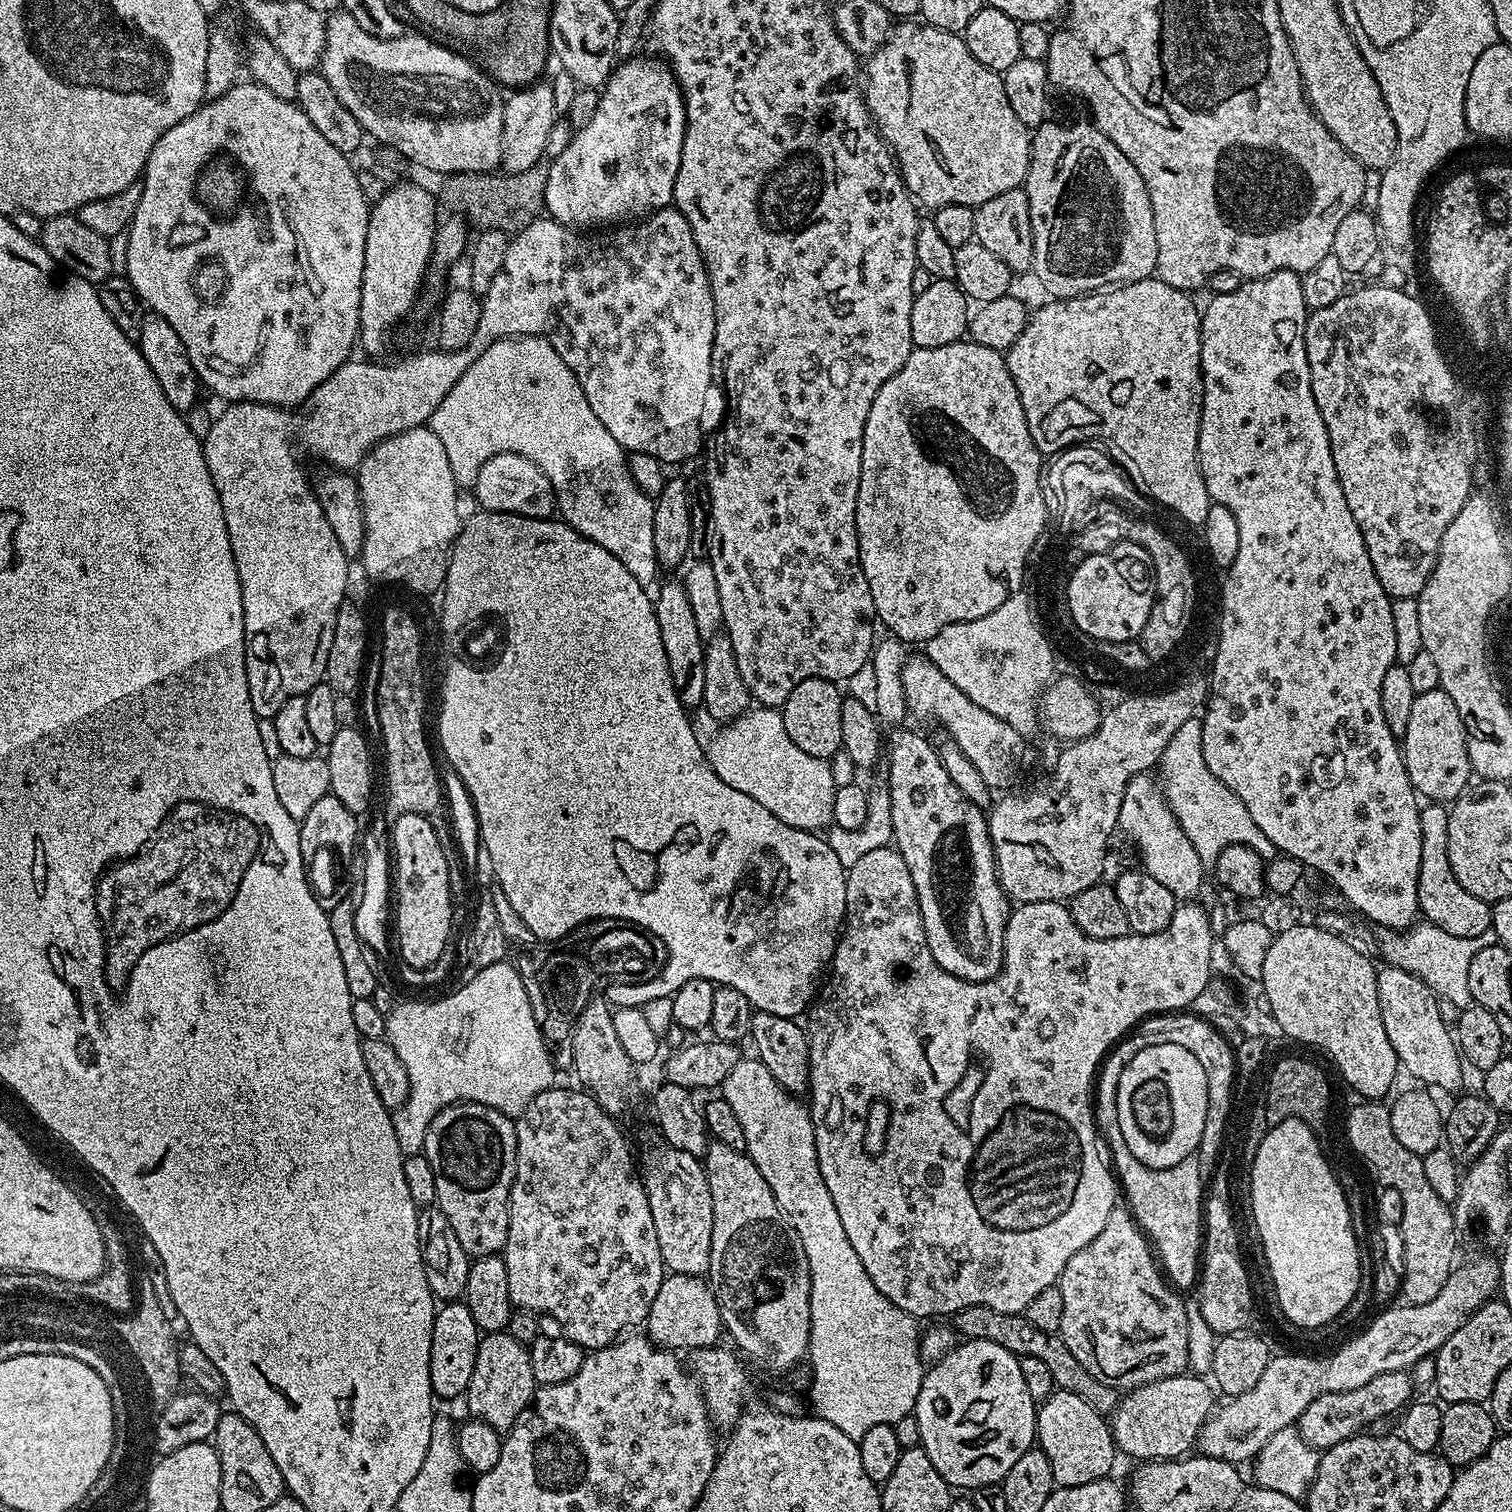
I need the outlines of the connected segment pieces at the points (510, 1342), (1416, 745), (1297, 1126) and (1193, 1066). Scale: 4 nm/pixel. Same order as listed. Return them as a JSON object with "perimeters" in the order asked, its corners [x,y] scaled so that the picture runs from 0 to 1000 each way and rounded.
{"perimeters":[[[[336,880],[323,881],[318,886],[313,901],[313,909],[308,921],[310,931],[314,938],[323,942],[331,948],[335,948],[340,943],[343,935],[348,933],[356,916],[352,905],[350,892],[343,889]]],[[[953,454],[946,456],[946,459],[937,459],[935,468],[933,470],[933,478],[930,478],[930,485],[927,487],[927,497],[930,512],[933,515],[934,521],[942,530],[960,530],[972,521],[974,515],[968,476],[964,472],[964,467],[962,467],[959,459],[956,459]]],[[[851,741],[845,742],[843,744],[831,759],[827,768],[827,772],[829,774],[829,795],[831,796],[832,806],[833,806],[833,815],[835,815],[835,821],[839,823],[839,828],[837,829],[837,835],[839,836],[839,843],[842,847],[842,851],[844,853],[844,862],[846,866],[849,867],[849,873],[851,875],[856,876],[858,879],[864,880],[866,878],[873,878],[875,876],[879,876],[883,873],[884,870],[890,866],[891,862],[896,858],[896,854],[899,852],[899,827],[900,823],[897,823],[896,817],[896,813],[894,812],[893,806],[893,794],[890,791],[887,781],[884,781],[884,778],[881,776],[881,772],[878,771],[877,765],[873,763],[873,757],[870,755],[871,749],[864,742],[860,741]]],[[[767,691],[761,692],[759,693],[759,768],[757,771],[759,772],[776,772],[779,771],[784,765],[789,764],[791,760],[794,759],[795,747],[798,745],[798,735],[799,728],[799,719],[798,718],[798,708],[795,708],[795,702],[786,694],[782,694],[782,692]]]]}

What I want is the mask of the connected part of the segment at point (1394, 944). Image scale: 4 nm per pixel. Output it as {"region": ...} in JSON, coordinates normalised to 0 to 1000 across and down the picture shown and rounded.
{"region":[[[937,610],[931,616],[913,614],[909,618],[912,632],[915,632],[916,638],[937,645],[952,661],[958,661],[965,667],[971,667],[975,663],[972,657],[972,636],[975,636],[975,631],[990,624],[989,618],[986,615],[978,618],[978,620],[964,620],[944,610]]]}

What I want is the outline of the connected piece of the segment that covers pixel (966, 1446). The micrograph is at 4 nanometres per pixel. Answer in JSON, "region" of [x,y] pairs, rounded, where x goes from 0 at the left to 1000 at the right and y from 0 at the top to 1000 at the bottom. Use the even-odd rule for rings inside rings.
{"region":[[[638,886],[611,908],[604,935],[608,949],[608,957],[612,959],[612,964],[618,967],[618,972],[620,972],[630,985],[642,985],[660,981],[668,970],[671,970],[671,967],[673,967],[673,964],[686,954],[686,933],[686,927],[681,925],[681,919],[679,919],[679,914],[676,911],[674,897],[665,893],[665,890],[660,890],[660,888]]]}

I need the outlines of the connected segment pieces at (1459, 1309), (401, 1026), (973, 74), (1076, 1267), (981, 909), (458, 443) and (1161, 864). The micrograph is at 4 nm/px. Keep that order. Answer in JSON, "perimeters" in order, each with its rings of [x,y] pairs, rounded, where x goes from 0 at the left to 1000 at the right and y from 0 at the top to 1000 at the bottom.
{"perimeters":[[[[988,830],[987,831],[971,831],[965,834],[961,838],[959,845],[956,845],[956,851],[951,853],[949,858],[946,858],[946,861],[942,862],[927,862],[927,865],[918,864],[915,866],[913,870],[910,870],[907,873],[907,876],[903,881],[899,881],[892,889],[889,889],[881,897],[876,897],[872,899],[870,897],[844,897],[842,896],[839,900],[837,907],[835,911],[832,911],[831,915],[827,919],[824,919],[824,922],[819,922],[814,924],[812,927],[804,932],[799,940],[795,943],[794,950],[792,951],[790,957],[793,962],[800,963],[810,966],[814,968],[822,969],[822,966],[827,966],[836,958],[837,954],[845,948],[845,946],[854,944],[859,940],[860,935],[874,922],[878,921],[890,921],[896,919],[898,917],[906,914],[906,911],[911,911],[911,909],[917,907],[927,907],[933,905],[933,902],[938,901],[941,897],[946,897],[975,869],[983,860],[987,859],[990,856],[992,851],[992,835]]],[[[331,636],[317,642],[311,649],[302,653],[292,661],[270,661],[268,664],[267,662],[263,663],[262,667],[255,672],[256,689],[261,692],[263,700],[266,700],[266,705],[269,705],[269,713],[271,713],[270,728],[259,735],[261,750],[263,750],[263,758],[268,765],[276,764],[280,760],[284,742],[298,730],[321,730],[334,738],[341,739],[356,722],[366,719],[365,696],[357,683],[356,669],[350,651],[347,651],[341,639],[336,637]]],[[[606,15],[593,15],[591,18],[587,28],[582,31],[582,34],[579,37],[576,38],[575,42],[577,43],[573,45],[573,50],[574,48],[574,53],[577,55],[575,58],[573,56],[573,65],[575,69],[579,72],[578,79],[581,83],[581,87],[585,95],[591,101],[593,109],[595,110],[595,116],[598,118],[598,122],[601,124],[601,128],[606,136],[611,137],[612,135],[614,139],[618,139],[629,135],[645,136],[649,134],[655,134],[655,131],[660,131],[660,128],[665,128],[665,126],[675,124],[680,114],[683,94],[681,85],[678,85],[676,81],[673,81],[673,75],[671,75],[668,67],[665,65],[665,60],[662,48],[656,48],[652,44],[649,44],[649,41],[647,41],[647,38],[644,38],[644,36],[642,36],[637,23],[626,21],[610,15],[603,15]]],[[[739,798],[737,800],[734,800],[734,806],[731,806],[731,811],[729,811],[726,819],[724,819],[724,821],[721,821],[716,827],[713,827],[713,829],[710,829],[710,832],[708,832],[708,835],[705,835],[700,851],[702,853],[702,877],[700,883],[705,888],[708,896],[710,896],[710,898],[713,898],[713,901],[716,901],[716,903],[718,903],[718,906],[726,911],[726,914],[731,914],[731,917],[739,919],[748,919],[769,911],[782,910],[786,907],[783,860],[781,855],[771,846],[771,842],[763,830],[763,823],[745,798]]],[[[595,484],[591,488],[590,495],[588,497],[587,495],[586,501],[588,504],[588,522],[591,536],[590,555],[593,563],[597,565],[597,567],[599,570],[599,575],[602,575],[602,581],[604,581],[604,589],[607,594],[607,599],[610,604],[615,631],[618,631],[618,636],[620,636],[620,639],[623,639],[623,642],[626,642],[634,647],[641,648],[645,651],[650,648],[657,648],[664,638],[668,596],[663,586],[661,585],[661,579],[659,577],[659,565],[653,554],[653,541],[651,535],[647,534],[644,530],[642,530],[642,528],[639,528],[639,525],[636,525],[636,522],[634,522],[634,520],[631,520],[628,512],[626,512],[626,509],[620,501],[617,490],[614,490],[612,487],[608,487],[606,484]]],[[[342,222],[325,228],[319,237],[316,237],[316,239],[313,239],[306,250],[303,250],[290,271],[287,271],[284,282],[295,297],[295,303],[298,303],[298,313],[300,313],[300,319],[307,324],[312,323],[317,309],[329,300],[339,299],[354,305],[358,313],[361,313],[366,321],[370,341],[380,351],[403,364],[403,366],[406,366],[406,369],[409,369],[409,372],[419,380],[419,385],[422,385],[422,388],[431,390],[431,380],[435,378],[433,366],[434,334],[432,329],[429,329],[421,321],[415,310],[416,302],[413,296],[406,292],[403,284],[396,279],[396,274],[390,271],[390,266],[388,266],[388,261],[382,250],[377,242],[372,239],[362,225],[358,225],[356,222]]],[[[761,513],[751,513],[746,519],[746,523],[742,530],[740,550],[743,550],[751,558],[756,576],[766,581],[766,583],[769,583],[771,589],[778,592],[778,596],[788,596],[790,593],[788,592],[793,589],[798,577],[797,571],[792,567],[792,562],[787,560],[787,554],[784,554],[782,546],[779,546],[774,533],[770,529],[767,518]]]]}

